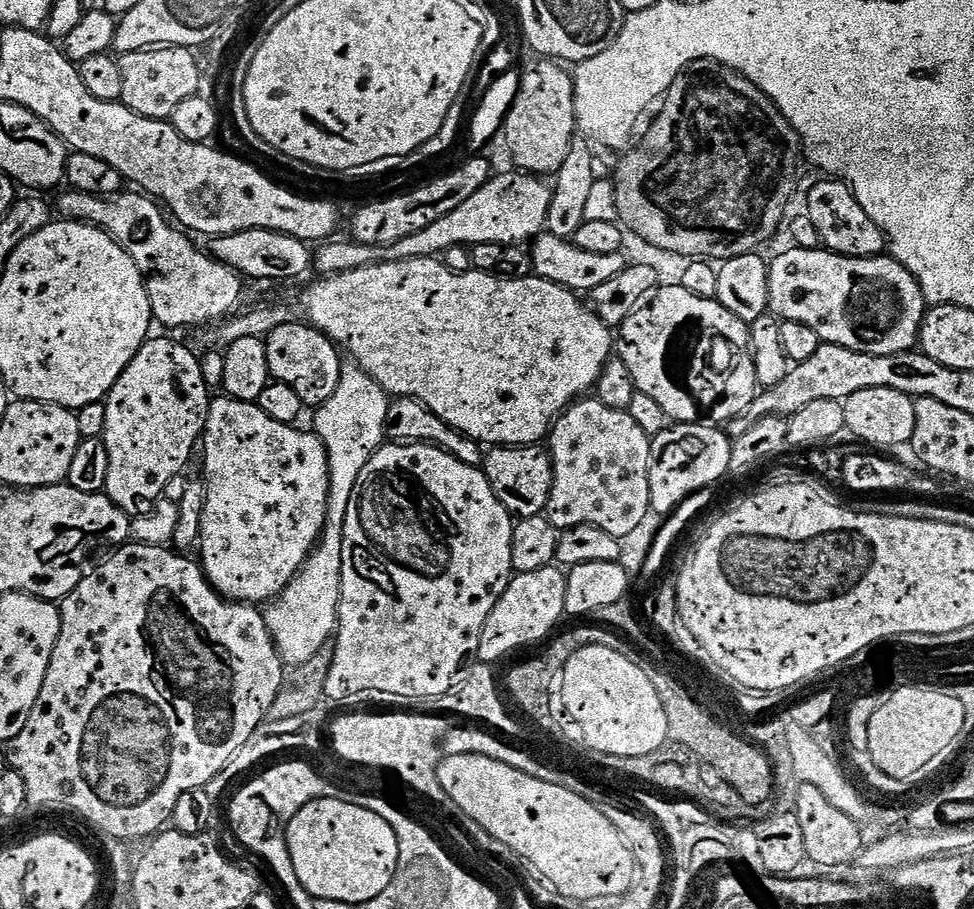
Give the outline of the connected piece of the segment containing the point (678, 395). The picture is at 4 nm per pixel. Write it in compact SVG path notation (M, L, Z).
M683 286L661 287L651 302L628 316L626 326L618 332L618 356L630 366L637 389L654 398L676 424L706 421L727 425L735 416L745 415L758 395L751 325L726 310L719 300L698 298Z

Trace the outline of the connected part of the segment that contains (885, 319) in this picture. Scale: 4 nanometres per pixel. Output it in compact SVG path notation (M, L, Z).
M823 247L788 249L775 261L771 261L768 285L770 308L781 321L793 320L810 326L814 334L820 336L825 344L837 344L862 354L902 354L913 351L920 339L920 327L924 325L926 301L920 283L904 264L899 264L891 255L881 254L854 258L839 256Z

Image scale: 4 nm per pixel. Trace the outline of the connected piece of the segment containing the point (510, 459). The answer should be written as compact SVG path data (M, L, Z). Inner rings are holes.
M530 444L496 446L482 463L482 471L488 477L494 494L508 507L513 517L543 516L548 511L552 497L552 483L556 469L552 467L552 454L547 447Z

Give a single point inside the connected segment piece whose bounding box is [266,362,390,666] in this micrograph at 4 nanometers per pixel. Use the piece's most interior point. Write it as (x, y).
(352, 424)

